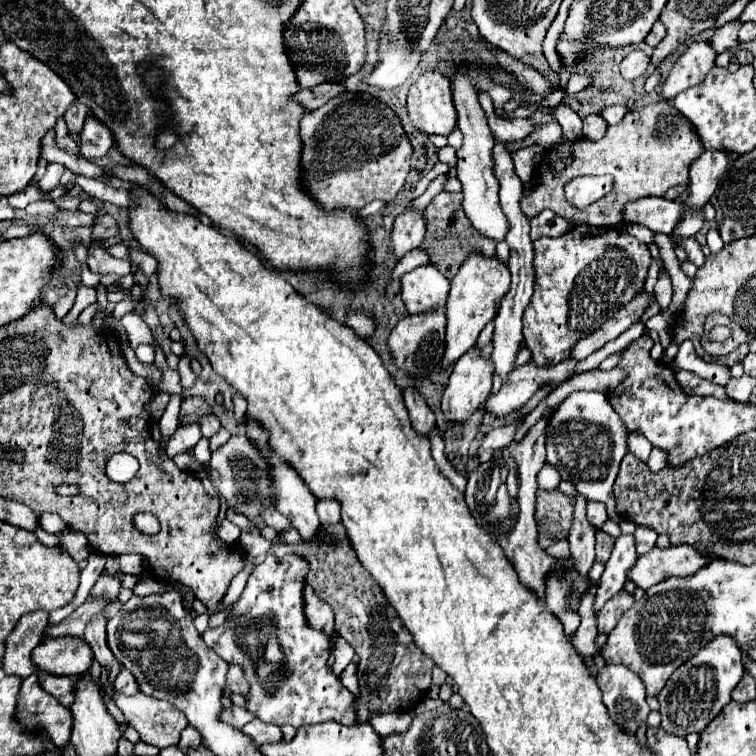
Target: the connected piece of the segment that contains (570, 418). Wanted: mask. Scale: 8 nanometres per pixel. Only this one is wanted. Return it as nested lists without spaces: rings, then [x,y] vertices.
[[[576,391],[566,397],[562,405],[552,413],[550,425],[546,429],[546,449],[550,465],[554,465],[560,477],[564,481],[570,481],[586,499],[604,503],[608,519],[614,523],[622,521],[616,511],[612,485],[618,475],[620,461],[628,453],[626,439],[626,425],[610,405],[608,397],[598,391]]]

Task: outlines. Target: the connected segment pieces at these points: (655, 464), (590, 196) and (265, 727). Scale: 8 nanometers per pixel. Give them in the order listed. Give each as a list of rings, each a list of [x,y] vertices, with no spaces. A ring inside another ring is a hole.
[[[653,448],[646,464],[653,473],[657,473],[665,467],[666,457],[665,451]]]
[[[576,177],[564,185],[568,203],[586,207],[610,191],[610,177]]]
[[[258,719],[246,723],[240,731],[242,731],[244,735],[248,735],[248,737],[250,737],[254,743],[258,743],[258,745],[282,741],[282,731],[280,731],[278,725],[270,725],[270,723],[258,721]]]

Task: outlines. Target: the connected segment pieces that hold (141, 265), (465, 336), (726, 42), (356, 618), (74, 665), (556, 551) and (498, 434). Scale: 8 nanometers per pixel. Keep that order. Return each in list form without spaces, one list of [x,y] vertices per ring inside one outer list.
[[[130,249],[130,257],[132,257],[132,263],[134,263],[138,269],[142,269],[146,275],[156,273],[156,267],[158,267],[156,257],[150,257],[148,253],[140,253],[138,249]]]
[[[480,253],[468,255],[458,275],[452,279],[452,289],[446,299],[446,349],[440,361],[440,369],[446,371],[454,365],[470,347],[476,345],[476,339],[484,325],[494,317],[494,303],[498,297],[506,295],[510,289],[510,271],[496,257],[486,259]]]
[[[732,21],[732,23],[726,23],[724,27],[716,29],[714,35],[708,39],[710,41],[710,47],[716,51],[716,53],[724,53],[724,51],[730,51],[730,49],[738,49],[740,43],[736,39],[738,35],[738,29],[740,29],[740,21]]]
[[[342,523],[320,525],[318,537],[306,543],[274,543],[268,553],[276,557],[294,553],[310,563],[308,583],[312,585],[314,593],[332,607],[336,615],[336,633],[344,637],[360,655],[360,697],[356,699],[360,721],[366,721],[372,711],[408,711],[412,705],[416,707],[424,699],[426,691],[430,689],[434,661],[430,661],[430,657],[426,657],[414,645],[396,611],[392,607],[386,607],[388,599],[382,587],[358,561]]]
[[[80,637],[46,639],[32,651],[32,663],[36,669],[54,675],[82,675],[90,669],[94,653],[90,645]]]
[[[562,539],[555,542],[550,546],[546,552],[552,557],[562,557],[562,559],[568,559],[570,555],[569,543],[567,539]]]
[[[506,425],[502,429],[494,429],[486,435],[486,439],[482,441],[480,449],[478,449],[478,459],[480,463],[486,463],[488,459],[492,459],[492,451],[496,451],[496,447],[504,447],[504,445],[510,445],[514,439],[514,427],[512,425]]]

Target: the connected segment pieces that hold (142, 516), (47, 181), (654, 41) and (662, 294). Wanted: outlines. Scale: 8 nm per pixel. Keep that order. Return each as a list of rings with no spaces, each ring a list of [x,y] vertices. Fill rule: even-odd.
[[[138,513],[138,515],[134,515],[134,527],[138,531],[149,535],[156,534],[160,531],[158,519],[154,515],[150,515],[150,513]]]
[[[50,163],[50,165],[46,167],[46,175],[44,175],[42,181],[38,183],[40,189],[42,189],[42,191],[50,191],[50,189],[58,187],[62,173],[64,173],[64,167],[62,167],[62,165],[58,165],[58,163]]]
[[[656,21],[654,27],[652,27],[652,31],[650,31],[650,35],[646,37],[646,43],[650,47],[656,47],[664,39],[664,35],[666,35],[666,27],[662,25],[662,21]]]
[[[660,271],[658,283],[654,287],[654,293],[656,293],[660,309],[666,309],[668,303],[670,303],[670,299],[672,299],[672,285],[670,285],[670,277],[668,277],[666,271]]]

